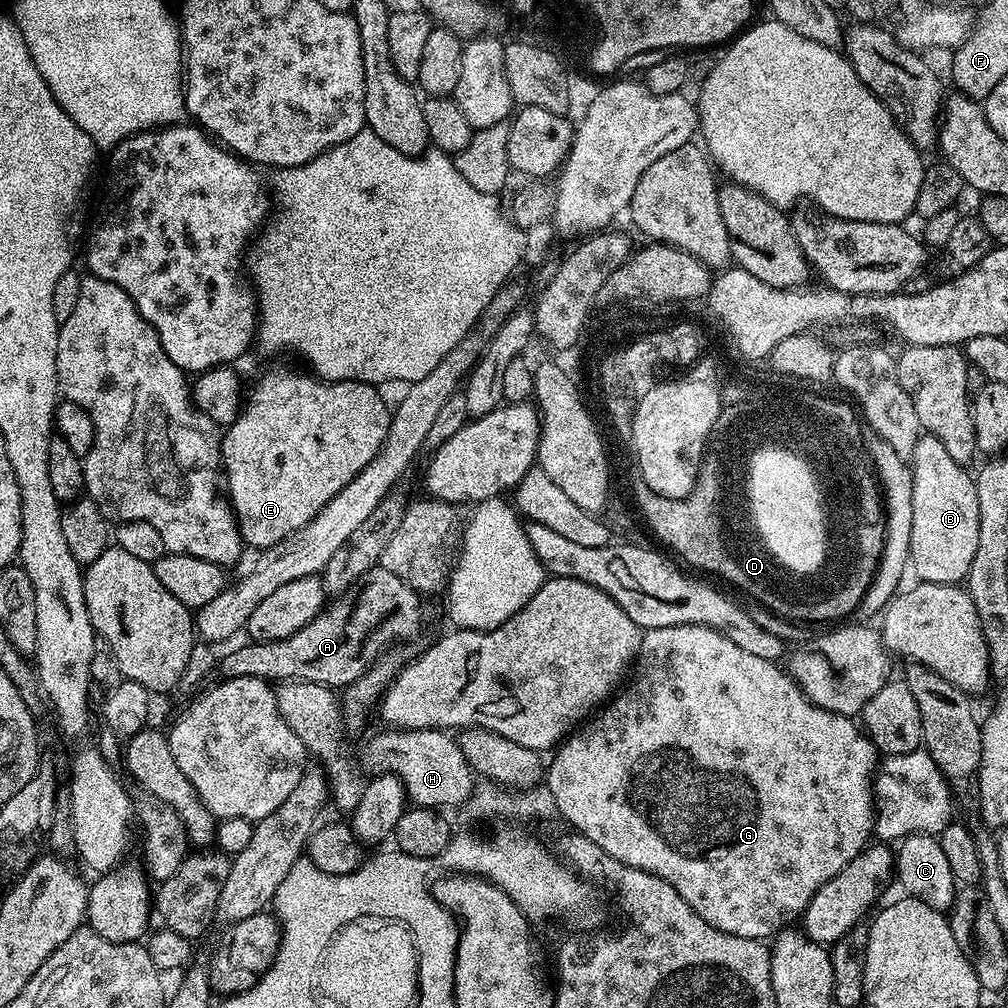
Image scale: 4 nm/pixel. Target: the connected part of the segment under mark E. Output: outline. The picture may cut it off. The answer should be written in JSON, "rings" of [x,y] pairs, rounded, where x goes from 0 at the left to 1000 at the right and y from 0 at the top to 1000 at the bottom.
{"rings":[[[270,365],[267,369],[262,369],[258,373],[258,378],[254,381],[254,386],[250,389],[250,394],[245,394],[240,408],[231,421],[225,422],[218,438],[218,454],[220,457],[220,472],[226,475],[225,495],[228,497],[230,507],[234,510],[234,519],[238,521],[238,534],[243,541],[246,540],[253,546],[261,546],[280,538],[288,530],[292,530],[300,522],[304,522],[315,509],[321,505],[352,472],[357,469],[364,460],[375,450],[379,438],[385,430],[385,424],[389,418],[387,401],[377,394],[378,386],[368,381],[357,381],[353,377],[330,377],[328,379],[314,375],[305,368],[293,369],[290,365]]]}

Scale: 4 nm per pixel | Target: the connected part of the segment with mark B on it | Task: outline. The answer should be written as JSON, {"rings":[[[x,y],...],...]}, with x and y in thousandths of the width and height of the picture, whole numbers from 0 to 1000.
{"rings":[[[914,432],[903,454],[907,512],[904,519],[903,563],[918,579],[959,576],[962,558],[970,546],[970,490],[965,469],[946,458],[931,435]]]}

